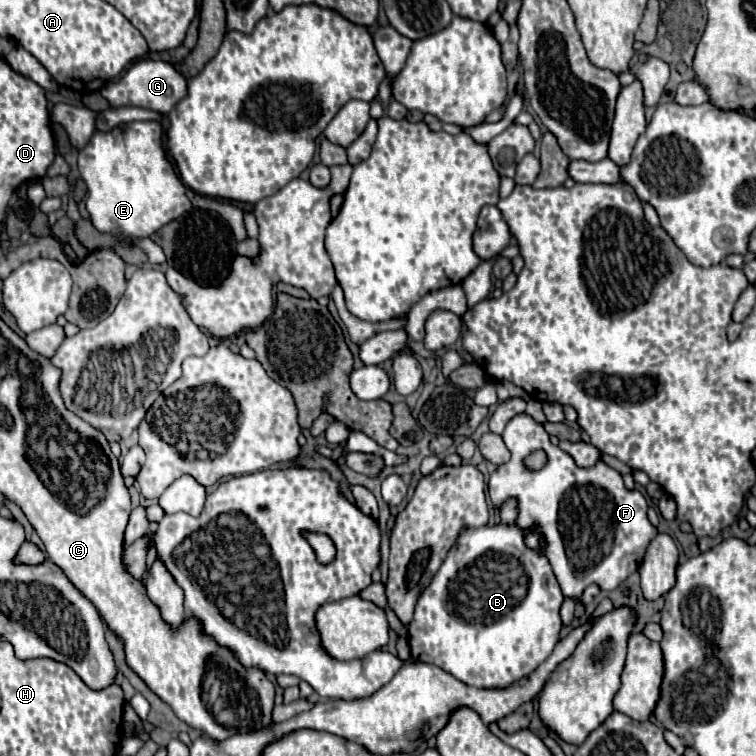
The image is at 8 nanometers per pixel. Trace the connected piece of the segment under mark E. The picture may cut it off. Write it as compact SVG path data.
M160 122L122 124L110 132L94 130L90 142L80 150L78 168L88 186L90 220L100 232L146 238L192 209L186 186L162 146Z

